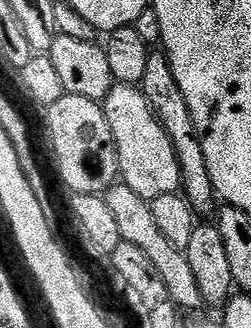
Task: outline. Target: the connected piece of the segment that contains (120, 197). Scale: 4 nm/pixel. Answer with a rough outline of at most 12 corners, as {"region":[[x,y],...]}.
{"region":[[117,183],[105,200],[121,241],[152,263],[175,306],[204,308],[186,252],[153,220],[151,202]]}

